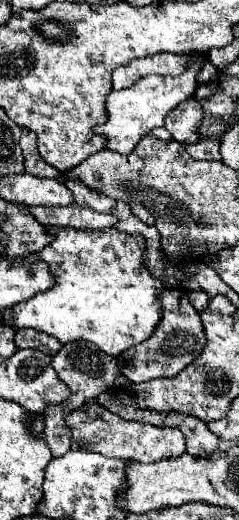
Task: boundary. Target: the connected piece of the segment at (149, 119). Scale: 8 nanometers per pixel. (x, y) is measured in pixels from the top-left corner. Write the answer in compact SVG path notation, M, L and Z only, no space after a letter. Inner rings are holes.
M192 52L190 60L188 60L188 68L180 76L152 74L152 76L138 80L136 84L132 84L126 90L120 90L120 92L114 90L106 100L108 122L102 126L96 126L96 132L108 136L108 148L114 152L120 152L120 154L130 154L134 150L134 146L140 142L140 138L150 134L152 128L164 126L164 118L168 116L168 112L194 94L194 90L198 86L196 76L202 68L204 58L206 56L202 52Z

